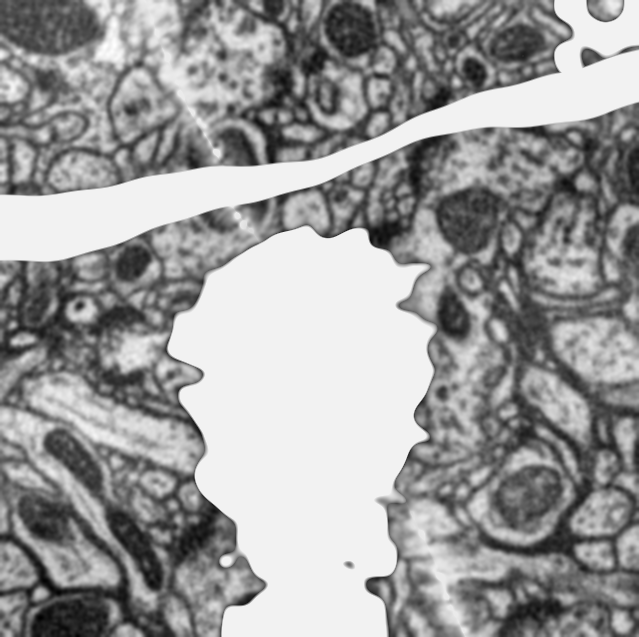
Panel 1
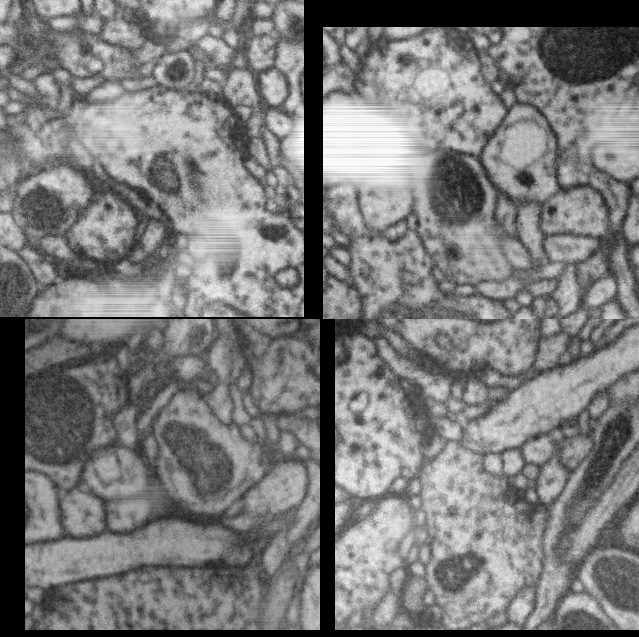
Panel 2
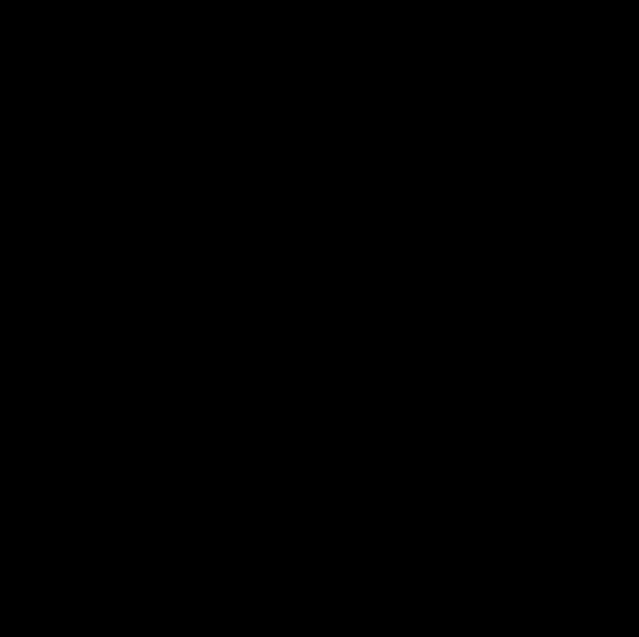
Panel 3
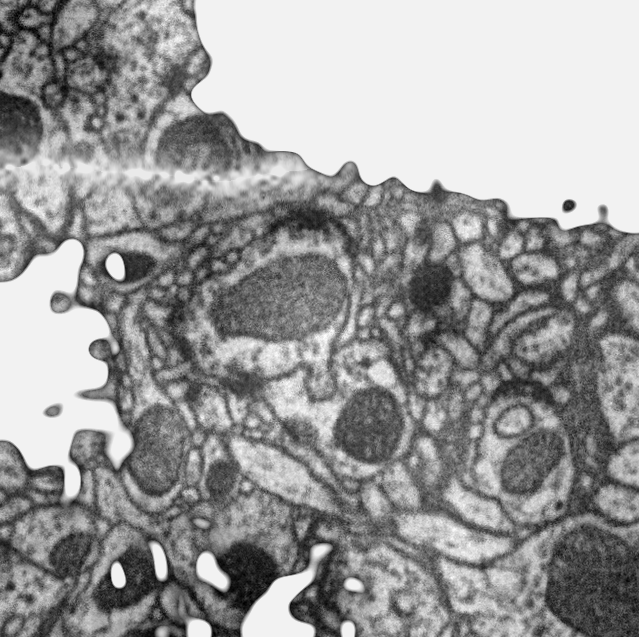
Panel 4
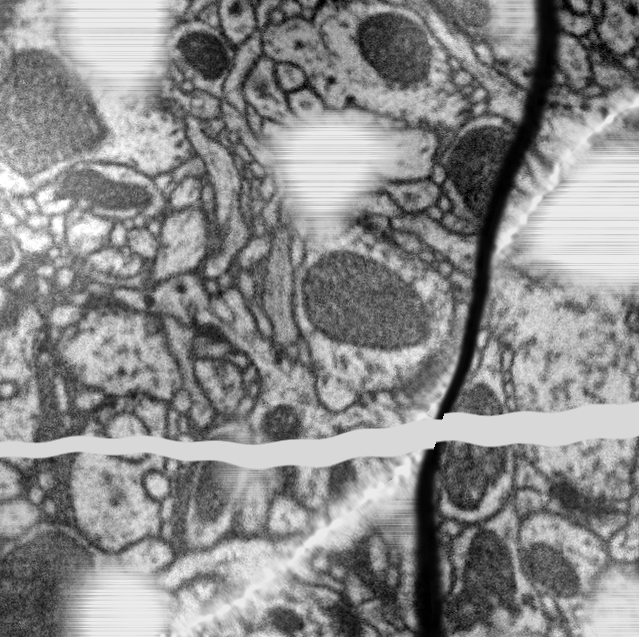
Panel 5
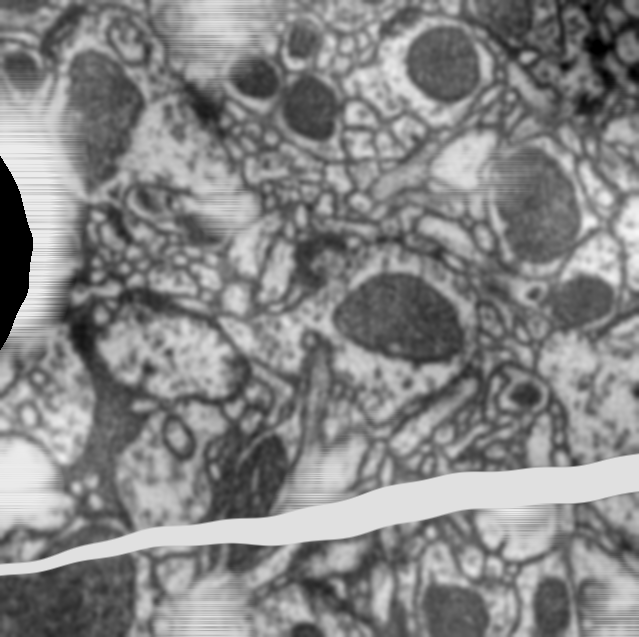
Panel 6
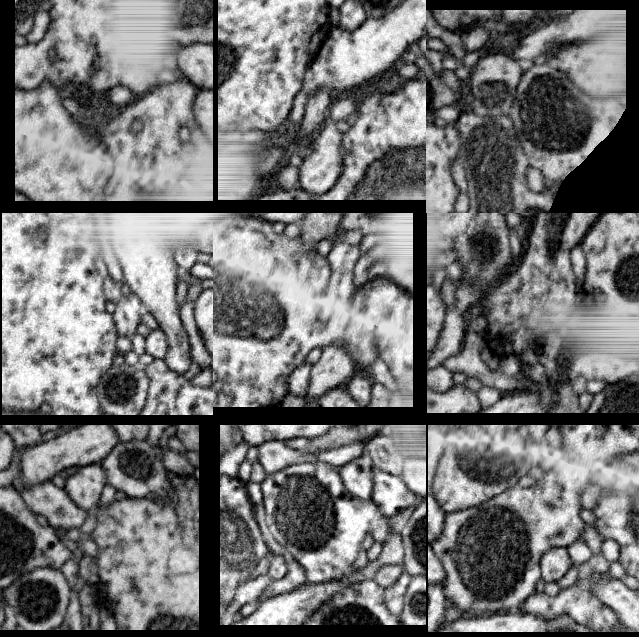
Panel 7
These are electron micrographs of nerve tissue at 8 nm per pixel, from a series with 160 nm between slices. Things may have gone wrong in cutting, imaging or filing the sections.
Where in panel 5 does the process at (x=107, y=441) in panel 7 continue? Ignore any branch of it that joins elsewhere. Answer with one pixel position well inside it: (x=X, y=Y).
(x=183, y=238)

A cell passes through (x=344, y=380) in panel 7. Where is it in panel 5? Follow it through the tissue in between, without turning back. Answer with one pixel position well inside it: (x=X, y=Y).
(x=223, y=177)

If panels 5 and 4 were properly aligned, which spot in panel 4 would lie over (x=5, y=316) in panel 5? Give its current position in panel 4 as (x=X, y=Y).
(x=636, y=319)

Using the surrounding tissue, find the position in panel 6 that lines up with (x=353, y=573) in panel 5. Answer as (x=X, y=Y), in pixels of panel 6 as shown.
(x=369, y=599)

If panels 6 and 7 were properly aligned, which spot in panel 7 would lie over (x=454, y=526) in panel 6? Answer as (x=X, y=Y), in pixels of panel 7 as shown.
(x=449, y=327)

